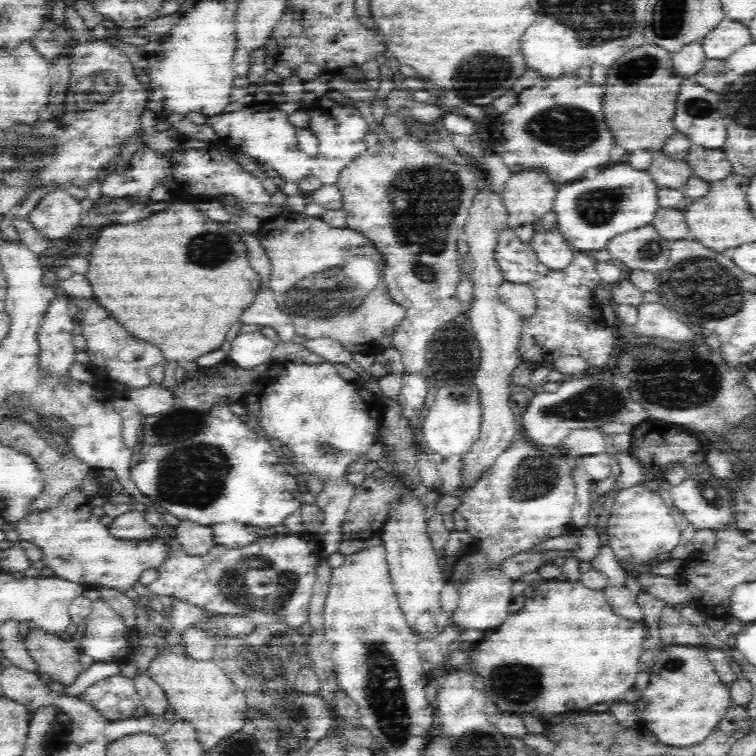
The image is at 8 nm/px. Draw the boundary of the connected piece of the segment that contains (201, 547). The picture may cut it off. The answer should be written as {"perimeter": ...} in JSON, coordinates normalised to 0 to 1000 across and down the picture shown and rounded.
{"perimeter":[[[239,689],[231,697],[238,725],[254,735],[267,735],[284,721],[283,706],[276,696]]]}

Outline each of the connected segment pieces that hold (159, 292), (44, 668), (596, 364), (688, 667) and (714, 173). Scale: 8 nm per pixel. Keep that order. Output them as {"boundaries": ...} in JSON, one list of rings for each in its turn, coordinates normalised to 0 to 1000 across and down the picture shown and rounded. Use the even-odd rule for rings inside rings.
{"boundaries":[[[[235,265],[226,267],[220,278],[209,279],[209,283],[201,283],[193,291],[185,291],[185,294],[177,294],[177,296],[153,296],[153,299],[138,302],[132,315],[130,315],[130,320],[127,320],[127,328],[122,331],[119,354],[116,354],[116,370],[122,376],[127,397],[132,397],[132,402],[146,413],[146,418],[156,429],[161,429],[183,450],[193,450],[198,455],[209,455],[209,460],[214,460],[213,467],[220,471],[220,476],[234,481],[258,478],[259,474],[290,462],[294,458],[294,452],[296,452],[296,447],[299,447],[299,442],[302,442],[302,437],[310,429],[317,426],[320,413],[333,403],[345,378],[341,362],[329,349],[328,324],[323,321],[323,316],[317,313],[317,310],[313,306],[299,303],[295,295],[276,290],[267,279],[259,276],[255,270],[249,270],[249,267],[241,270]]],[[[48,831],[38,833],[32,851],[37,865],[50,881],[50,889],[63,901],[78,902],[93,910],[111,886],[103,866],[106,857],[97,845],[95,849],[86,848],[74,839]]],[[[673,302],[664,304],[659,311],[656,321],[656,348],[664,358],[667,372],[680,376],[701,377],[709,393],[708,415],[701,421],[692,421],[690,439],[684,455],[684,472],[689,479],[700,479],[702,484],[712,485],[720,481],[733,481],[735,476],[746,471],[759,471],[759,474],[772,474],[778,479],[780,488],[767,492],[775,495],[780,492],[796,491],[807,476],[807,462],[812,454],[812,439],[807,438],[798,423],[796,409],[787,397],[787,388],[798,378],[791,361],[788,361],[788,341],[775,339],[775,336],[762,333],[757,340],[757,347],[746,357],[728,357],[720,354],[708,339],[705,327],[681,315]]],[[[882,853],[866,862],[860,905],[840,929],[843,950],[868,980],[893,989],[925,984],[954,955],[968,931],[964,911],[955,905],[937,872],[934,856]]],[[[915,193],[909,201],[907,214],[913,218],[914,230],[923,233],[938,242],[958,238],[968,230],[966,213],[960,209],[956,197],[938,197],[931,194]]]]}

